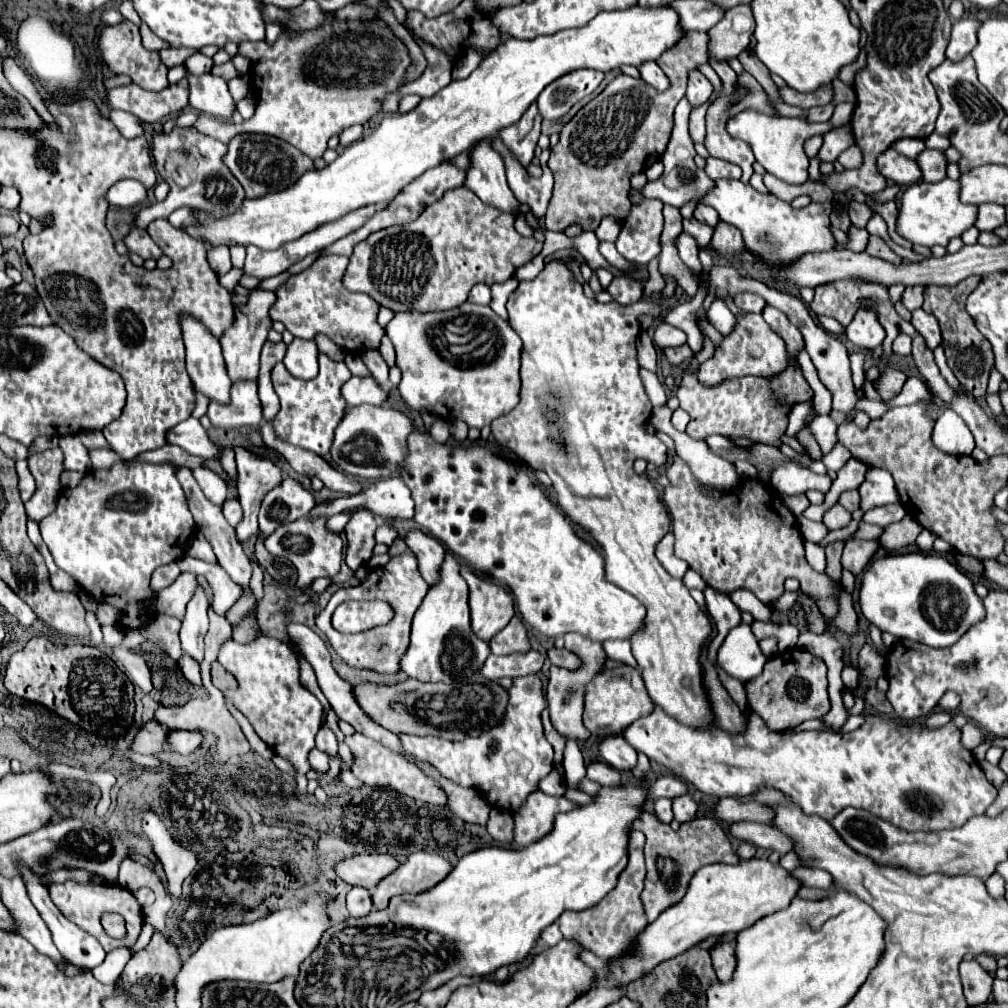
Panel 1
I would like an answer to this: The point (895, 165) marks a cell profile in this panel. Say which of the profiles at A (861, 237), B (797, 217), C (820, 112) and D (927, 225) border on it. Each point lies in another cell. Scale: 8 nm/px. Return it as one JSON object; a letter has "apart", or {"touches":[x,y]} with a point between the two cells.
{"A":"apart","B":"apart","C":"apart","D":{"touches":[913,183]}}

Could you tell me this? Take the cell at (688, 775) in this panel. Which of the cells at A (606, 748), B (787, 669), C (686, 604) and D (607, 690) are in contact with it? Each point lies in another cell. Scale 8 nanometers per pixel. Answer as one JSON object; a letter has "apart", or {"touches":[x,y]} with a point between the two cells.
{"A":{"touches":[628,742]},"B":{"touches":[765,722]},"C":{"touches":[680,721]},"D":{"touches":[638,719]}}

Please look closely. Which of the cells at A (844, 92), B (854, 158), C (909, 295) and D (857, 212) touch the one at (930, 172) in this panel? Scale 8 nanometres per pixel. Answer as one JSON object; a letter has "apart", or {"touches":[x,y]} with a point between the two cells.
{"A":"apart","B":"apart","C":"apart","D":"apart"}

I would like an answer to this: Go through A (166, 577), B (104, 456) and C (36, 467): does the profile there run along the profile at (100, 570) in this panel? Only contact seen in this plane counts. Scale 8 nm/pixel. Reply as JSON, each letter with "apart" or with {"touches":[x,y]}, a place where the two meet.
{"A":{"touches":[154,571]},"B":{"touches":[105,468]},"C":{"touches":[55,507]}}

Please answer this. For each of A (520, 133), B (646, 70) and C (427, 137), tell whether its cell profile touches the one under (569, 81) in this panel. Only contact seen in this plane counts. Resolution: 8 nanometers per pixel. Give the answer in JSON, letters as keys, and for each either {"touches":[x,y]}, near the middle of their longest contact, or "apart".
{"A":{"touches":[539,110]},"B":"apart","C":{"touches":[564,75]}}

